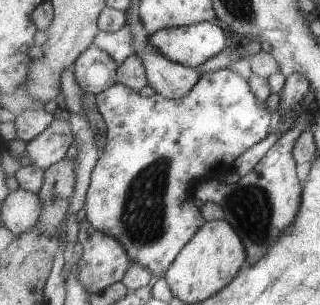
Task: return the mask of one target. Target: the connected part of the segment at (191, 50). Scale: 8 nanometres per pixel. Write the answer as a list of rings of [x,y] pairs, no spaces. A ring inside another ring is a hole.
[[[201,22],[159,30],[150,35],[150,44],[175,63],[199,67],[226,49],[225,32],[215,23]]]

